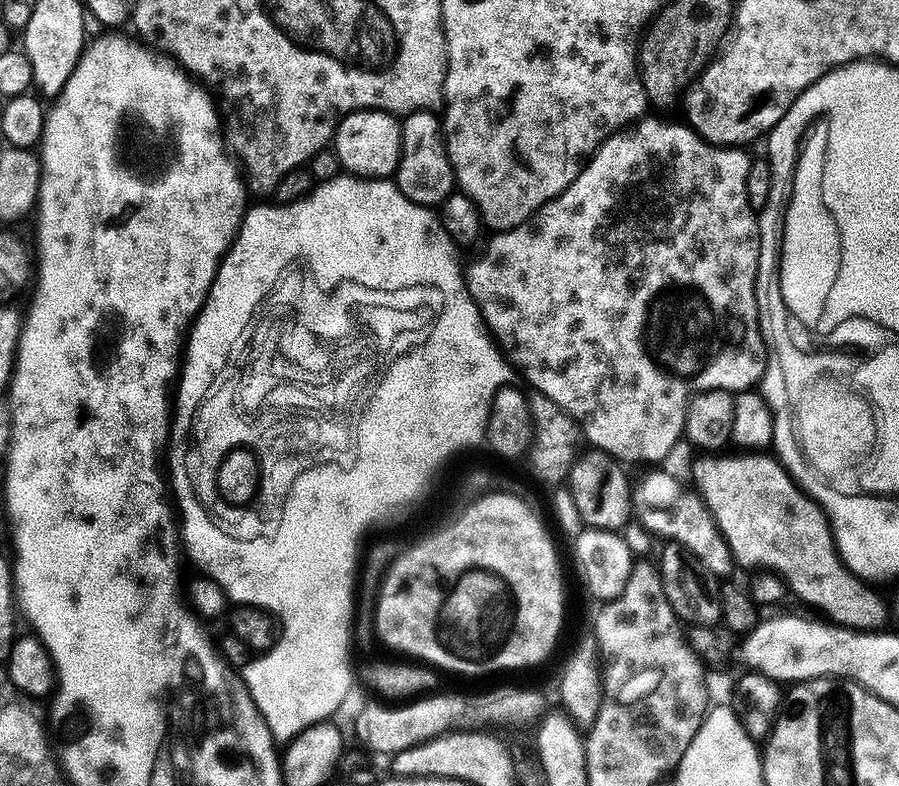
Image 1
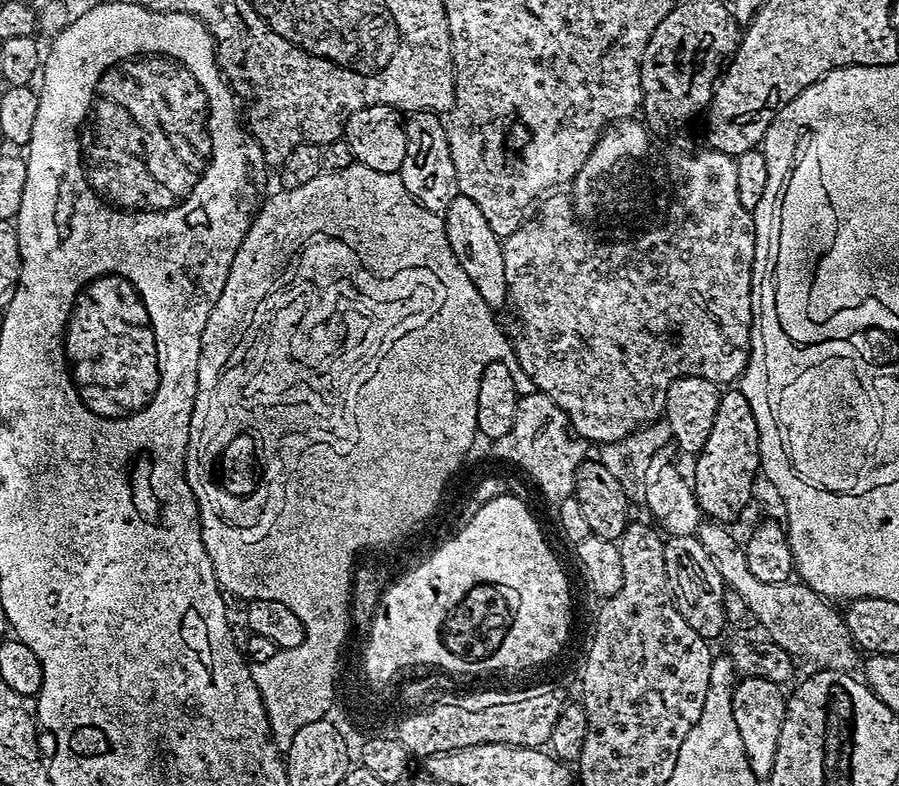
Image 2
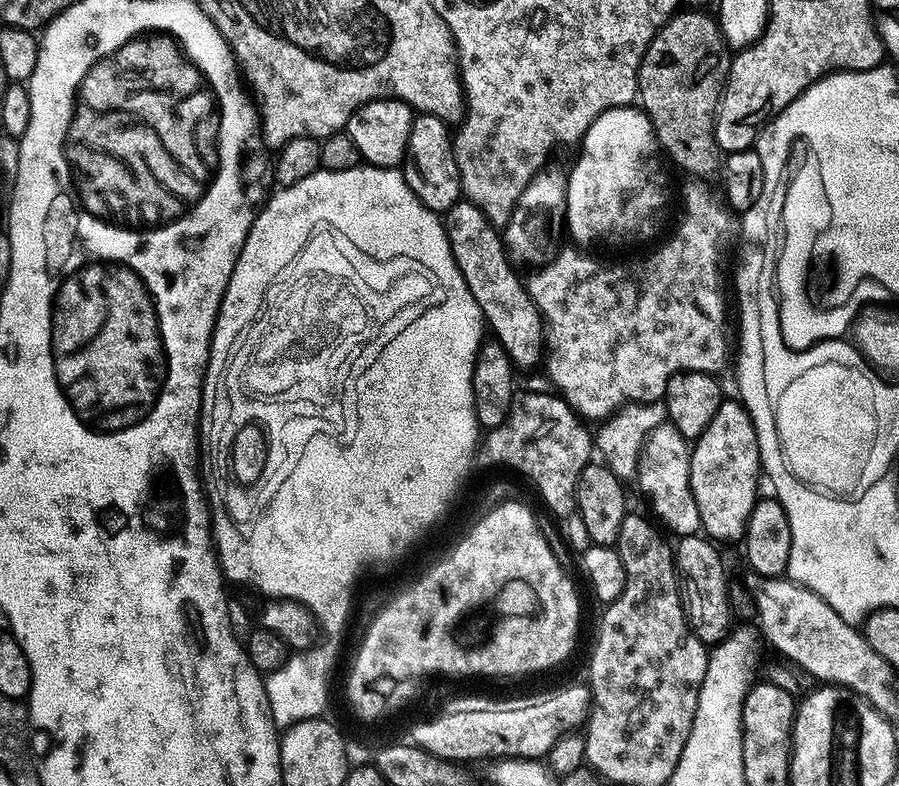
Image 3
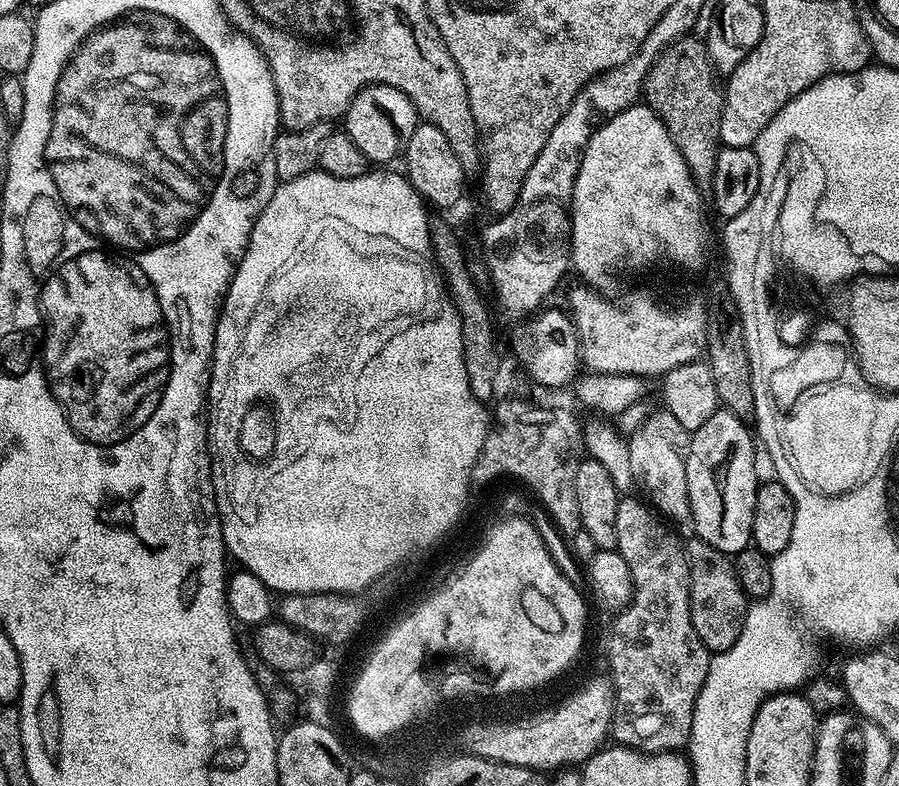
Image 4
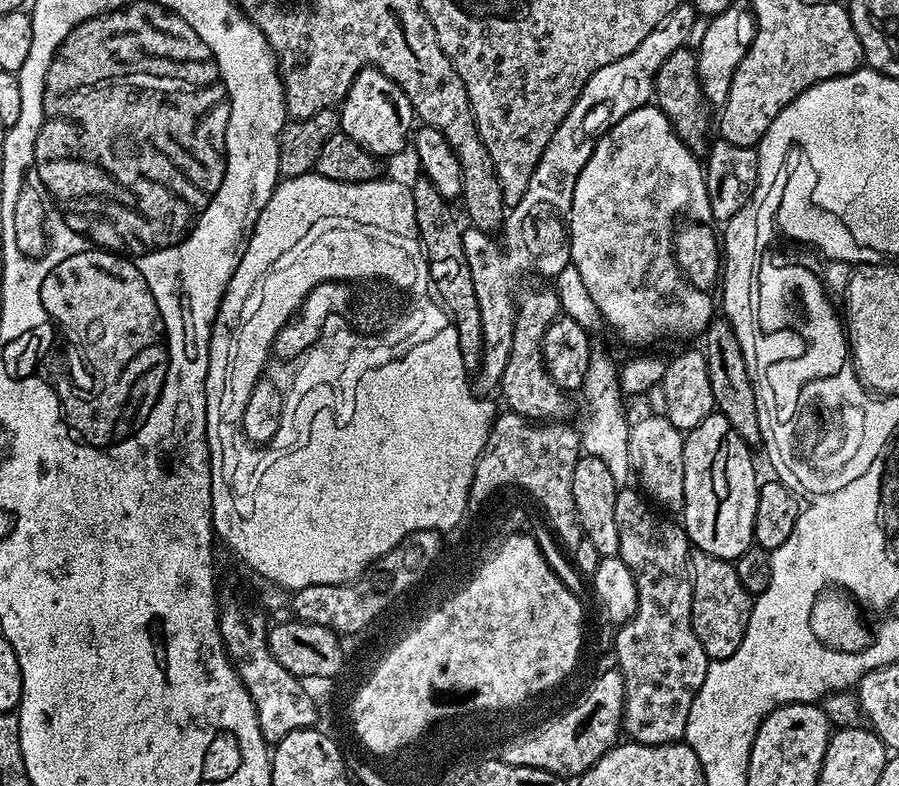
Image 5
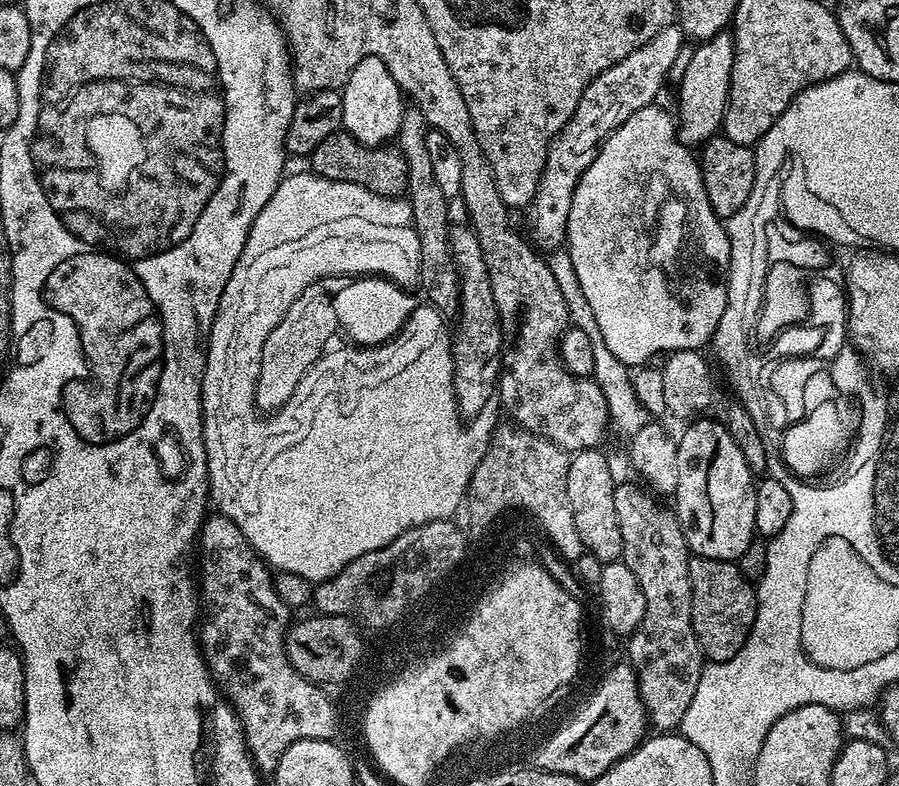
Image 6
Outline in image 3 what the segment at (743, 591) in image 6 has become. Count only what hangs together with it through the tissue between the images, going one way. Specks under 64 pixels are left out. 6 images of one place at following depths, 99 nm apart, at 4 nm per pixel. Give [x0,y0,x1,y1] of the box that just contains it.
[674,534,734,646]

